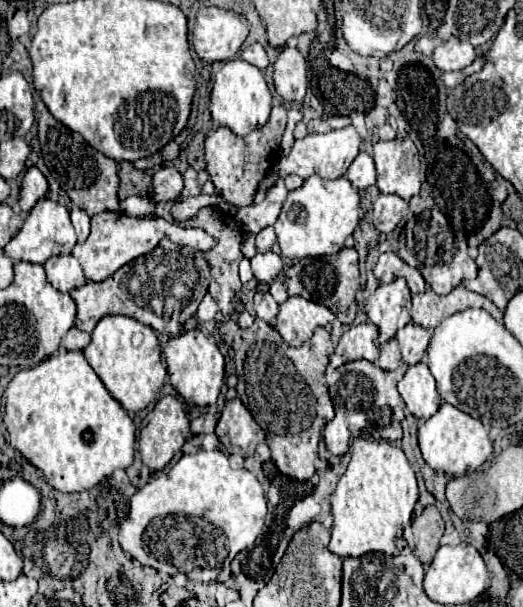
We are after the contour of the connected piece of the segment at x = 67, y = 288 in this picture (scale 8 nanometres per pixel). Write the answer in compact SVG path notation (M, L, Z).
M71 254L49 258L45 262L45 272L53 288L57 288L63 294L69 294L73 288L81 288L87 282L79 260Z

